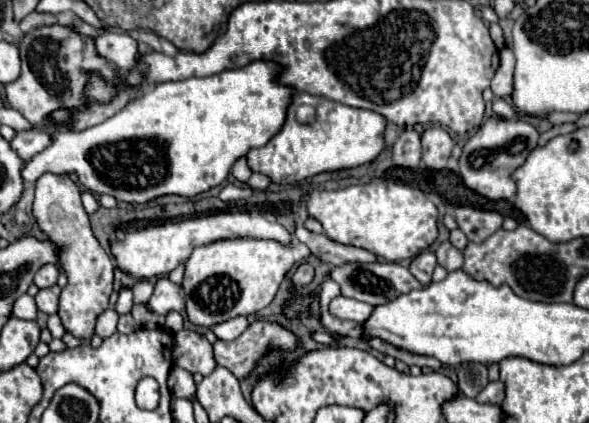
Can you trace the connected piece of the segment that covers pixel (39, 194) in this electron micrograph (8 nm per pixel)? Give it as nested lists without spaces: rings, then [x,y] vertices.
[[[43,174],[35,184],[33,214],[39,228],[61,244],[61,266],[69,278],[69,284],[61,290],[59,318],[69,334],[79,340],[91,340],[95,334],[95,318],[109,308],[109,296],[113,292],[113,260],[95,240],[87,212],[81,204],[81,192],[69,176]]]

